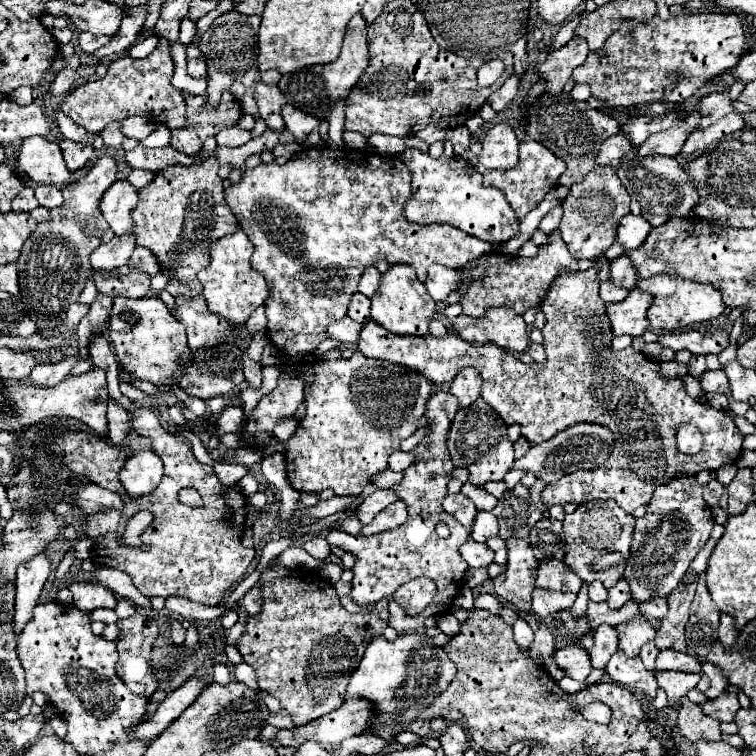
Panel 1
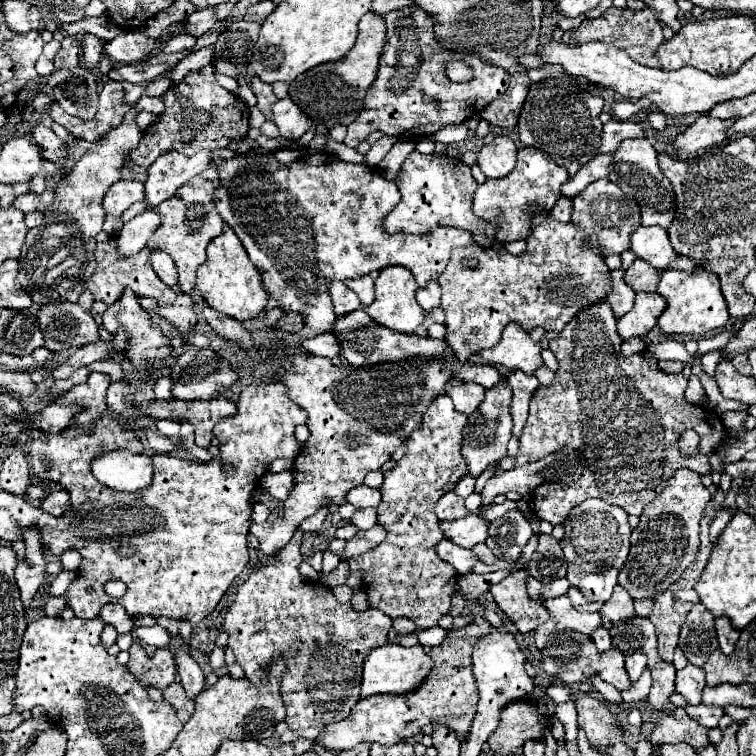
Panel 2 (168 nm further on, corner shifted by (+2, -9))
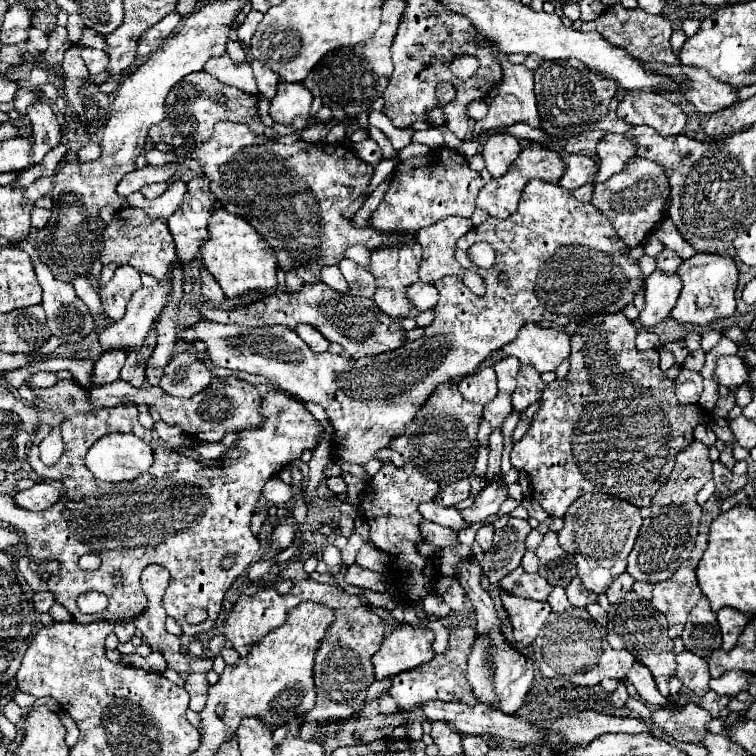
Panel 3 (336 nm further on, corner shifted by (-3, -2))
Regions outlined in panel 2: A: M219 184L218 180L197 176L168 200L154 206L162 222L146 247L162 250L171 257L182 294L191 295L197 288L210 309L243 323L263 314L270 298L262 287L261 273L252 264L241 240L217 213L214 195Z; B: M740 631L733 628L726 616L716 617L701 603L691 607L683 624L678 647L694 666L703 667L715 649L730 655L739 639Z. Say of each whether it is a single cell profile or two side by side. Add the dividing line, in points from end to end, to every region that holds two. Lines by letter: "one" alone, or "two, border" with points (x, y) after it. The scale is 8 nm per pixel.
A: two, border (224, 224), (222, 231), (206, 246), (206, 259), (195, 272), (196, 287)
B: two, border (716, 617), (714, 619), (714, 629), (719, 648)

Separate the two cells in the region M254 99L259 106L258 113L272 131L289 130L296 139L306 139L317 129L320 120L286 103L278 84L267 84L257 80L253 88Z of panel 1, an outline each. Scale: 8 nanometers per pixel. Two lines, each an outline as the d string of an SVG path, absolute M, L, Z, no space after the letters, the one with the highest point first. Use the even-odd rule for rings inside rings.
M257 80L253 88L254 99L259 106L258 113L267 123L268 129L272 131L284 131L285 123L281 117L281 108L286 104L286 100L278 84L267 84Z
M289 103L281 108L281 117L283 117L286 130L289 130L296 139L300 140L306 139L311 131L320 125L319 119L304 113Z

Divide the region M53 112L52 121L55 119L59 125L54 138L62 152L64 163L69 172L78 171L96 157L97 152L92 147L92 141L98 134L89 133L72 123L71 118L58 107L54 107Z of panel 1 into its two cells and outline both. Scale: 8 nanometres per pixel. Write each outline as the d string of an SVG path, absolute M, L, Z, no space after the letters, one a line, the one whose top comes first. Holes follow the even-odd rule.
M54 107L53 112L52 121L55 119L57 125L59 125L59 130L56 129L57 133L62 134L72 142L90 145L95 137L98 137L98 134L89 133L78 125L75 125L75 123L72 123L71 118L67 117L60 108Z
M57 133L54 138L58 142L64 163L69 172L82 169L91 163L97 155L96 149L92 147L92 144L74 143L60 133Z

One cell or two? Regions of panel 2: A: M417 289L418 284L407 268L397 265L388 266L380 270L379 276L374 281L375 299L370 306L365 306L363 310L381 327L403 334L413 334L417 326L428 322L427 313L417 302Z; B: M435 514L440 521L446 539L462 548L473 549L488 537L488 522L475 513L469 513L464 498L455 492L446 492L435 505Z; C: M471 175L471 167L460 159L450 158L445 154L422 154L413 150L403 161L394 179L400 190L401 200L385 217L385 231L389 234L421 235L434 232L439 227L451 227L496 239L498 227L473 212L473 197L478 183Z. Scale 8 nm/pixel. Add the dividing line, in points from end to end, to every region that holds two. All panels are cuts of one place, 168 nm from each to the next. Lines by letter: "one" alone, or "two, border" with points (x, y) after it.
A: one
B: two, border (469, 513), (457, 519), (440, 521)
C: one

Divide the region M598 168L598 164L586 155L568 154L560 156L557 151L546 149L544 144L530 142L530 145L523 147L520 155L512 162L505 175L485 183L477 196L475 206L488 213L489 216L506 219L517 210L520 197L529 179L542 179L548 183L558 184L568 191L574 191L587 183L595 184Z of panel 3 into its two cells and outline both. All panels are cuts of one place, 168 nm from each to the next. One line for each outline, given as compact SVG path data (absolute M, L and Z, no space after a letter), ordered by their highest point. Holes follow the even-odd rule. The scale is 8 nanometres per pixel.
M530 142L530 145L523 147L520 155L512 162L508 171L499 178L493 178L482 187L477 196L475 206L497 219L506 219L517 210L520 197L529 179L538 178L548 183L558 184L560 177L563 176L565 166L561 156L557 151L546 149L544 144Z
M579 154L562 155L561 159L565 168L558 181L560 187L574 191L587 183L595 184L599 166L593 159Z

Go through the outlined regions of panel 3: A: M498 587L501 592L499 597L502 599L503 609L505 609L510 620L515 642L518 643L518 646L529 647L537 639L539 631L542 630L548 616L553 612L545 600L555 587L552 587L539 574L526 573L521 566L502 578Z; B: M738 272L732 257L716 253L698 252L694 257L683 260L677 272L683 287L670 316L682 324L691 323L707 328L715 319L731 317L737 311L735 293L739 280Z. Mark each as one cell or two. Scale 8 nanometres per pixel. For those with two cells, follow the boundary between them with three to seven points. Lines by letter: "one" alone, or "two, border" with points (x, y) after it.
A: two, border (501, 592), (510, 592), (524, 598), (544, 600)
B: one

